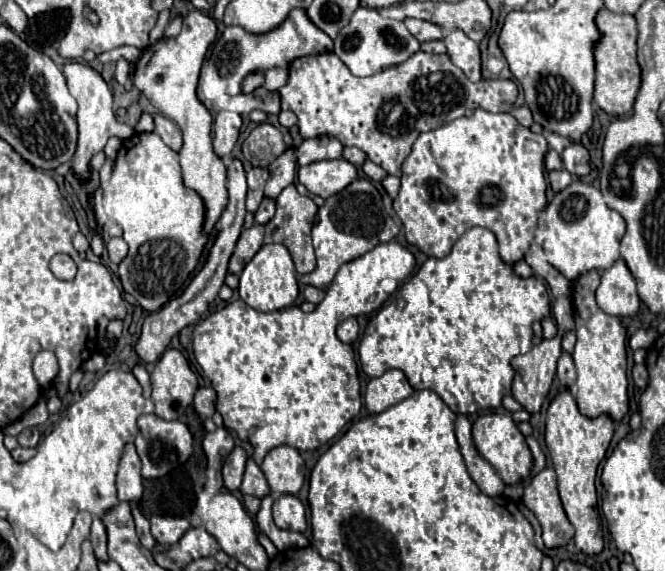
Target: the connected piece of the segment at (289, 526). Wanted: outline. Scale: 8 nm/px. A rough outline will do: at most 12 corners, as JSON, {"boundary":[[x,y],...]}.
{"boundary":[[279,495],[273,519],[279,529],[307,529],[305,507],[295,495]]}

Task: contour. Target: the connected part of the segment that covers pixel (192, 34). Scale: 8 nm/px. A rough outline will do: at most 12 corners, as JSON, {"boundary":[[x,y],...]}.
{"boundary":[[191,11],[183,31],[149,45],[135,87],[175,121],[183,183],[205,201],[211,233],[227,207],[227,169],[197,97],[217,37]]}

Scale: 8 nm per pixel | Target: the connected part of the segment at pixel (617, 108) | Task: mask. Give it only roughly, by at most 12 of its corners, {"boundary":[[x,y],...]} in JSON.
{"boundary":[[601,9],[593,101],[631,113],[641,87],[637,21]]}

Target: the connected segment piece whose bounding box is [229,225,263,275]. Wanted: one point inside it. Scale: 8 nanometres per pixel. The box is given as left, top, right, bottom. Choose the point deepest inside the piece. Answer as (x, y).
(250, 242)

